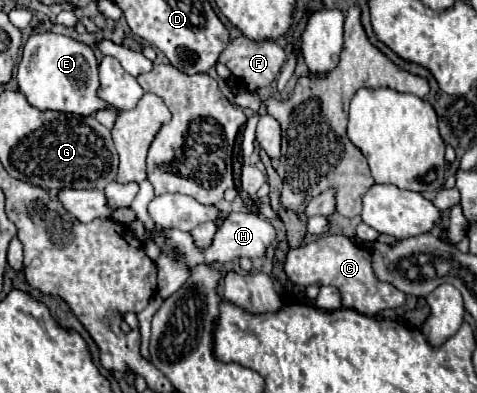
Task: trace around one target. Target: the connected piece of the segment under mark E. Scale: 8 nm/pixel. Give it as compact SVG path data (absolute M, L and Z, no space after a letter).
M51 31L33 33L23 47L23 57L17 69L19 91L27 97L27 101L33 107L41 111L63 111L63 113L89 117L105 109L105 111L115 111L119 115L121 111L117 107L103 103L103 99L99 99L97 95L99 89L97 65L99 63L95 61L95 53L91 47Z

